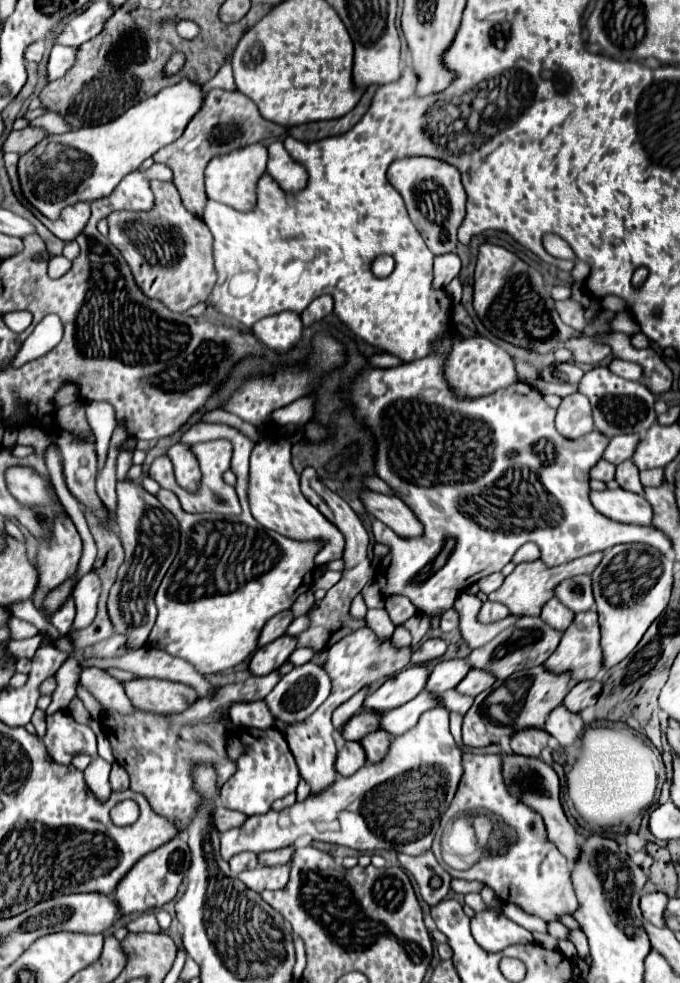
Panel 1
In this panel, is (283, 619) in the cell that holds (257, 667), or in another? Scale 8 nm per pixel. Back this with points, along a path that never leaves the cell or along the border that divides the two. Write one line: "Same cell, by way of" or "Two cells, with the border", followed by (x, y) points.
Two cells, with the border (257, 648), (266, 647), (268, 644), (271, 644), (274, 640), (277, 640), (278, 638), (281, 638), (284, 635)

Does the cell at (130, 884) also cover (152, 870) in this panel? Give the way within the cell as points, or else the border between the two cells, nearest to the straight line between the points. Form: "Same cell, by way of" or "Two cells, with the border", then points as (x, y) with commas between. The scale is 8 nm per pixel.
Same cell, by way of (142, 880)

